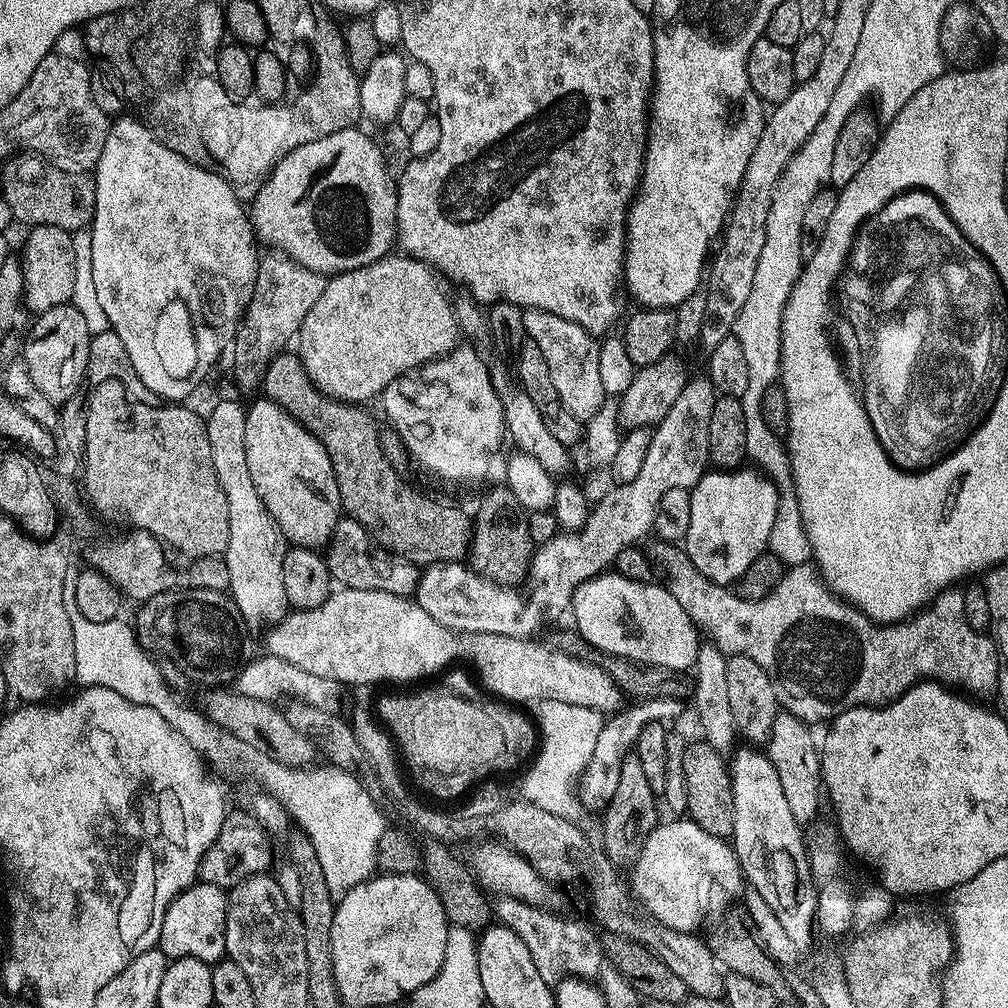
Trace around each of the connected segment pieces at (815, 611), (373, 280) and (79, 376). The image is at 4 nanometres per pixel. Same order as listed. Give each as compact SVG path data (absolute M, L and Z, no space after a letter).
M660 542L660 545L656 548L656 556L654 552L654 564L659 571L660 568L664 571L664 577L662 577L664 587L668 589L670 594L674 594L674 598L678 598L682 610L686 610L686 614L690 614L690 618L695 622L697 629L700 629L706 636L708 634L709 636L707 637L711 640L711 643L715 644L721 652L728 656L754 658L754 662L758 662L758 666L762 666L762 670L766 670L766 678L770 678L770 682L774 686L774 694L780 702L781 709L789 712L791 716L796 716L800 720L807 722L809 725L814 726L819 720L824 720L823 722L831 721L834 716L832 704L840 704L839 706L879 706L888 704L892 700L897 700L912 685L926 680L934 680L945 686L959 686L972 698L984 698L980 696L988 695L988 697L991 697L998 686L1000 651L996 649L996 642L988 632L974 630L970 626L970 622L966 622L963 591L945 590L941 592L931 604L921 608L916 615L908 617L907 620L900 621L899 624L877 624L866 613L860 612L847 600L841 600L835 592L831 591L823 578L820 577L819 571L811 563L788 568L784 577L765 596L757 596L754 600L748 600L735 591L729 590L725 585L715 584L710 578L706 578L706 574L699 572L694 566L694 562L690 562L687 552L681 550L675 543Z
M389 254L383 256L378 262L370 262L370 266L362 266L358 270L350 270L349 272L335 273L325 283L322 294L318 298L318 302L314 302L314 306L310 310L310 314L306 314L306 318L302 322L298 333L298 341L300 340L300 348L298 347L298 355L302 366L306 370L306 374L310 382L321 392L335 400L347 400L349 402L364 402L368 395L372 392L372 387L377 384L380 390L387 388L390 382L401 379L405 374L411 373L422 364L429 363L446 353L450 352L457 343L456 334L458 335L458 325L454 315L453 305L448 304L448 300L444 297L442 289L436 285L438 279L437 273L433 271L424 261L415 259L407 254Z
M71 302L41 312L33 320L36 321L24 340L22 352L26 370L30 370L31 380L51 404L63 406L79 390L80 383L85 383L94 334L86 326L86 318L82 318L82 313Z

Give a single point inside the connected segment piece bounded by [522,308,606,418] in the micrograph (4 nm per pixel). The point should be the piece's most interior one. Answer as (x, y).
(572, 357)

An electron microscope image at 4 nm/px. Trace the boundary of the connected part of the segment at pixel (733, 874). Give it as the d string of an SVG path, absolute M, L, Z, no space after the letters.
M672 818L669 821L669 824L657 823L643 837L644 845L640 853L639 848L635 853L632 892L651 919L679 932L696 932L700 915L704 912L704 891L711 886L715 876L722 891L734 891L740 884L742 860L725 837L706 834L706 830L691 818Z

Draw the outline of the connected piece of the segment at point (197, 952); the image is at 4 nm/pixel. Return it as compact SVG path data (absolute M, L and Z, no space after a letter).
M197 882L170 902L162 918L159 949L169 958L185 956L205 960L210 966L226 956L226 910L228 892L217 884Z

